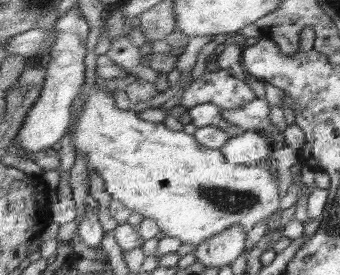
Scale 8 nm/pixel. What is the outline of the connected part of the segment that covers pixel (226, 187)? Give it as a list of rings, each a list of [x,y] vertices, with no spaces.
[[[102,79],[97,81],[85,98],[81,114],[73,126],[71,139],[77,148],[77,156],[87,156],[88,167],[101,173],[111,200],[115,198],[115,201],[131,209],[132,213],[142,215],[143,219],[153,219],[165,237],[179,239],[182,244],[197,247],[233,228],[233,225],[243,225],[243,230],[249,232],[263,219],[275,214],[281,205],[277,179],[262,164],[231,164],[220,149],[201,145],[193,134],[183,130],[169,130],[163,122],[141,121],[137,113],[117,109]]]

